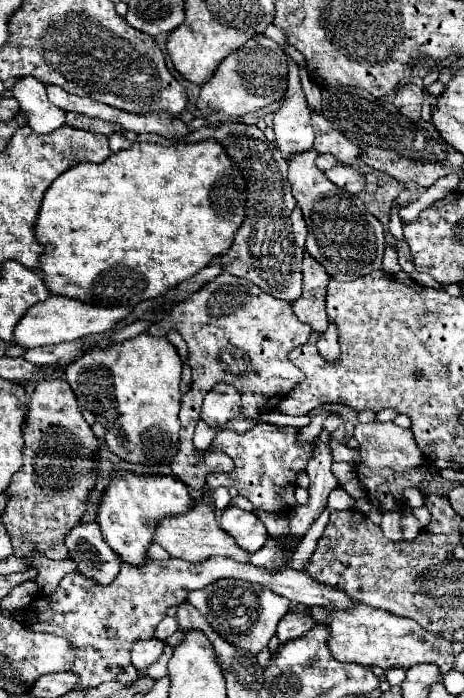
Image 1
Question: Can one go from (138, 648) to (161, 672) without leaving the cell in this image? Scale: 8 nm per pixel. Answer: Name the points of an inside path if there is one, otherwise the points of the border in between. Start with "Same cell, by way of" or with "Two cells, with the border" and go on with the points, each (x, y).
Two cells, with the border (138, 671), (145, 671), (151, 664), (157, 662), (163, 655), (163, 650), (166, 646)

